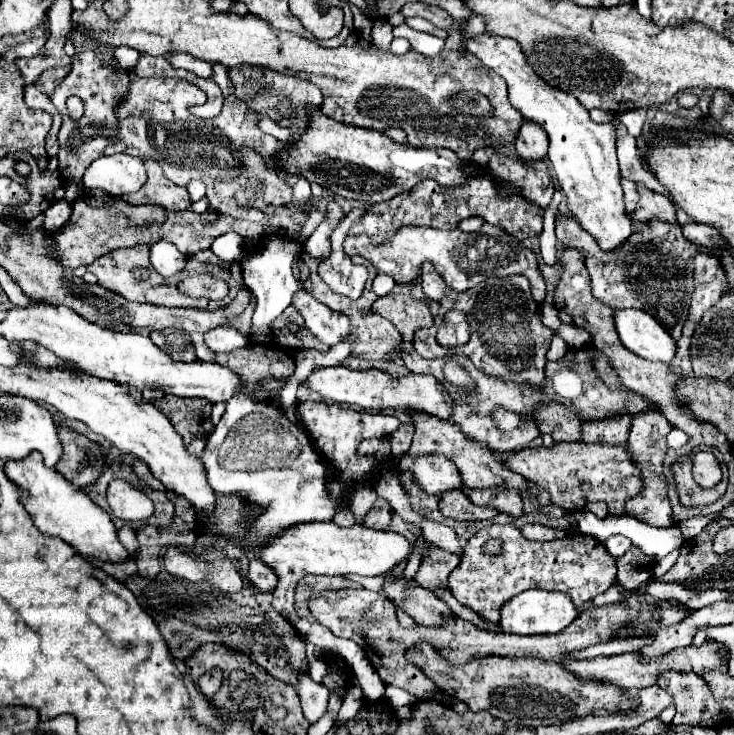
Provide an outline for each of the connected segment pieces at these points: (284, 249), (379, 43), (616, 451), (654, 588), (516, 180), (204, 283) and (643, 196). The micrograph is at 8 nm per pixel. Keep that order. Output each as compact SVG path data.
M271 236L263 240L263 246L251 254L247 260L241 262L241 270L243 270L243 280L247 284L247 288L255 294L257 298L257 306L251 318L251 338L253 342L267 346L273 342L273 332L271 332L271 322L291 304L293 294L301 288L301 282L295 280L293 272L291 272L291 264L299 258L301 254L301 246L289 238L279 238L279 236Z
M377 20L373 24L373 44L381 50L389 50L391 46L391 40L393 40L393 34L391 34L391 24L387 20Z
M561 442L553 448L527 448L515 452L509 456L505 466L547 490L553 504L567 512L581 510L587 502L603 500L609 504L611 516L623 516L627 496L633 498L643 488L641 470L635 466L633 458L623 446Z
M653 580L649 586L643 584L637 592L647 592L647 594L659 598L659 600L669 600L669 598L681 600L681 594L685 592L685 586L681 586L681 584L663 584L663 582Z
M495 154L489 160L489 166L497 176L517 186L529 202L541 206L543 210L549 208L555 188L551 174L543 162L523 162Z
M199 274L199 276L193 276L193 278L187 278L179 284L179 290L183 294L189 294L189 296L203 296L203 298L209 298L209 300L223 300L229 292L229 286L211 276L211 274Z
M637 184L637 192L639 192L639 202L637 202L637 208L629 214L631 220L645 222L651 218L659 218L659 220L665 220L671 224L677 222L675 208L669 202L669 198L665 198L665 196L645 188L645 186L639 186L639 184Z

